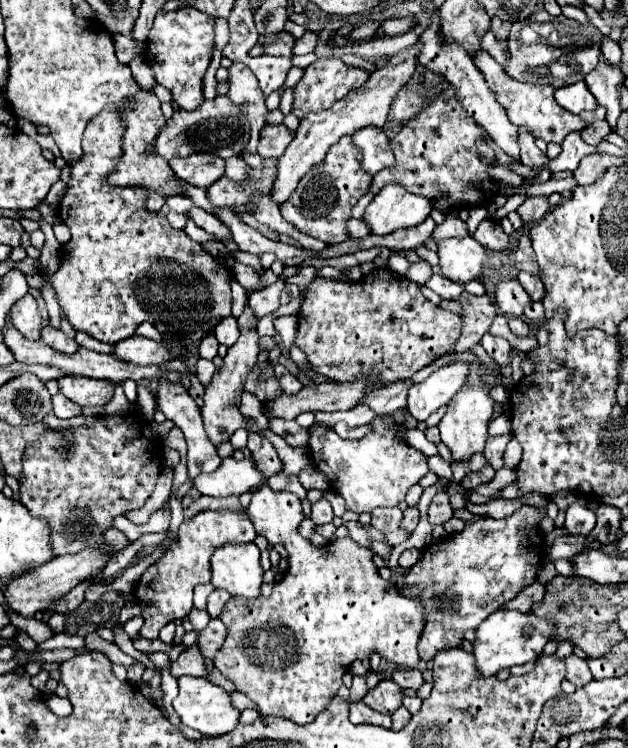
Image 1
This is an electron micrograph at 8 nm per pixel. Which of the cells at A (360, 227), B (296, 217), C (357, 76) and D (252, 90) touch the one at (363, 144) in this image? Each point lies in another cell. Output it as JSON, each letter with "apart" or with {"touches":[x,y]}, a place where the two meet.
{"A":"apart","B":{"touches":[359,157]},"C":"apart","D":"apart"}

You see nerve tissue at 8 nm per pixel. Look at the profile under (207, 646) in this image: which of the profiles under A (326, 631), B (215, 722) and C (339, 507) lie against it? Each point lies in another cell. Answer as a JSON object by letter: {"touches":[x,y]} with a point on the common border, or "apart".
{"A":{"touches":[225,636]},"B":"apart","C":"apart"}

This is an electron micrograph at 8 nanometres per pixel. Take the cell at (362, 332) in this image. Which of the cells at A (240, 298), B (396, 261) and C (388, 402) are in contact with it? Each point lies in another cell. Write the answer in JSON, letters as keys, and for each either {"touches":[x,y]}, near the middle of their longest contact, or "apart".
{"A":"apart","B":{"touches":[395,271]},"C":{"touches":[400,378]}}

